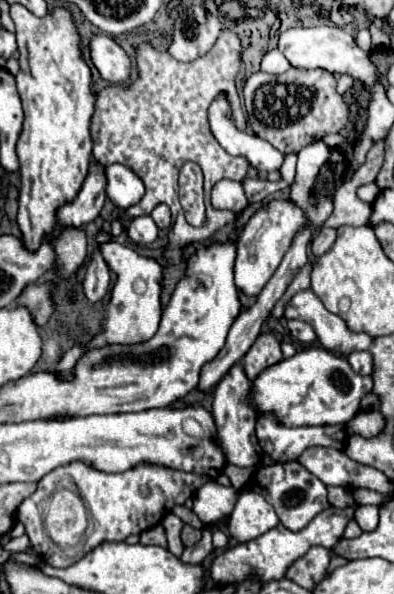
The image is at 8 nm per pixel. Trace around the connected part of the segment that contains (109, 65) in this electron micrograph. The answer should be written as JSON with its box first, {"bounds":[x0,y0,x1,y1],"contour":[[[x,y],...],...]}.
{"bounds":[90,34,132,84],"contour":[[[104,34],[94,36],[90,40],[90,48],[92,48],[92,62],[104,80],[112,84],[122,84],[130,78],[132,62],[128,54],[116,44],[114,38]]]}

